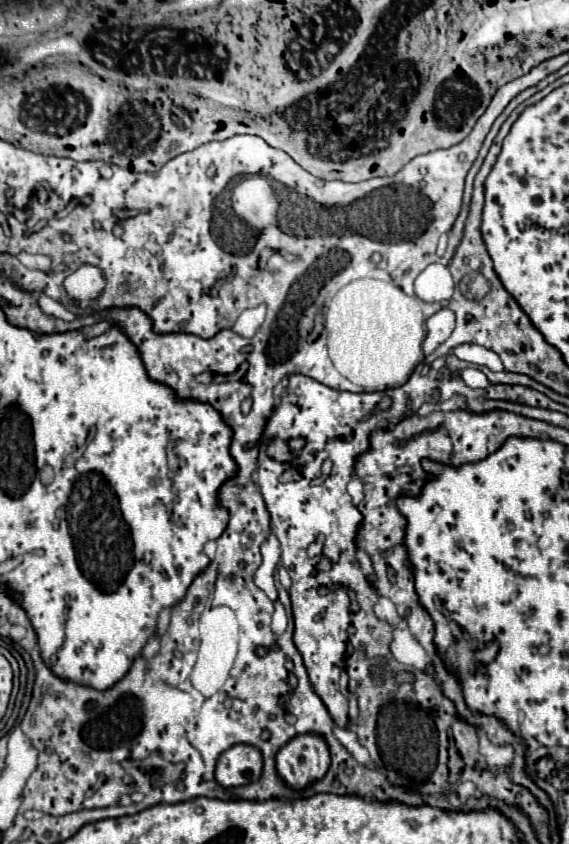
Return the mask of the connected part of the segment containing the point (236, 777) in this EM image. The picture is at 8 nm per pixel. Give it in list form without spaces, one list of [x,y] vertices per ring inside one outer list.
[[[236,744],[222,752],[216,764],[216,780],[224,788],[244,786],[262,774],[262,752],[252,744]]]

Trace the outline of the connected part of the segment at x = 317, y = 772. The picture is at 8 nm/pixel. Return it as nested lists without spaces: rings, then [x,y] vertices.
[[[298,734],[276,754],[276,770],[292,788],[320,780],[330,768],[330,750],[320,734]]]

